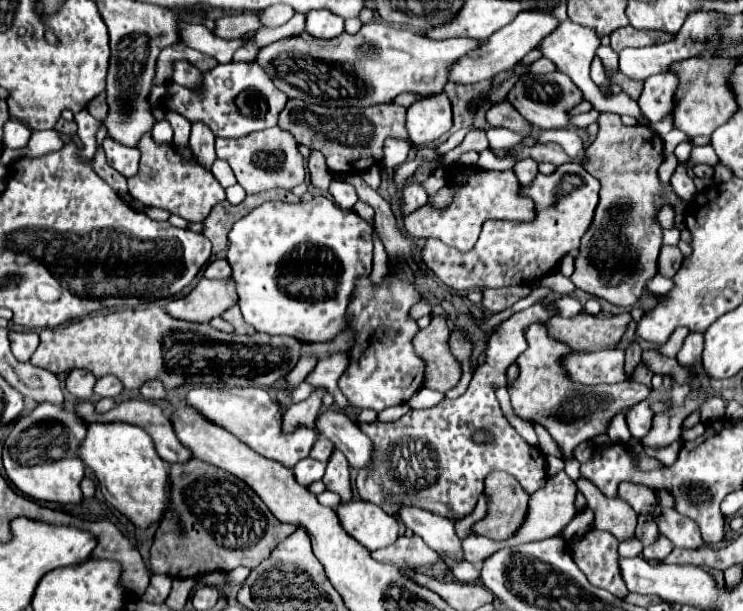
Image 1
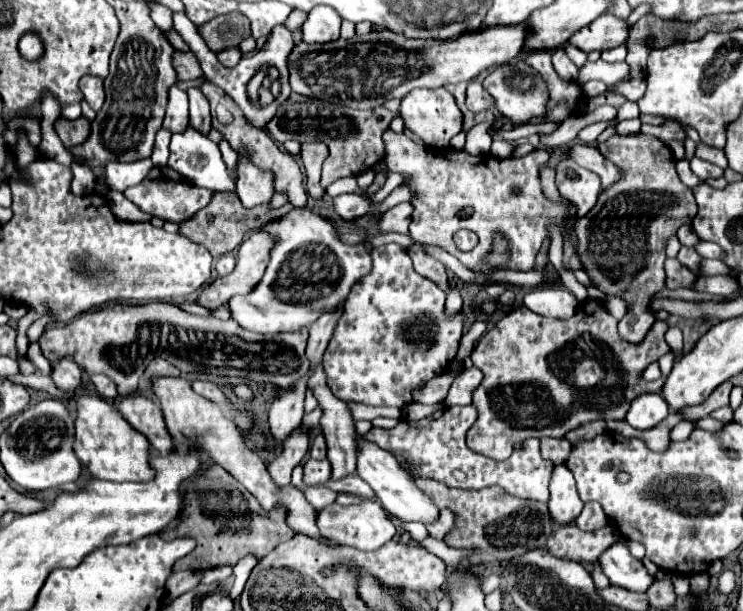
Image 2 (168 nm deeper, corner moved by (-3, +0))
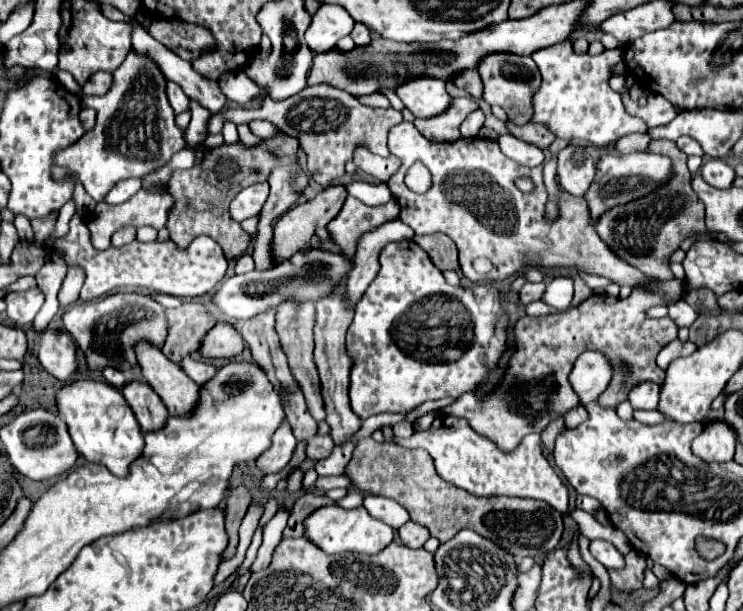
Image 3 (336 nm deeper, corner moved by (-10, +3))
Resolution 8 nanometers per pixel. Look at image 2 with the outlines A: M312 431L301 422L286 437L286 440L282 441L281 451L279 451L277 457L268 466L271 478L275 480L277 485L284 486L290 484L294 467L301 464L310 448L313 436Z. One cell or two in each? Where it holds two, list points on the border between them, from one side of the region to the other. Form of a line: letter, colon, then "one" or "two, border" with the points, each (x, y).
A: one

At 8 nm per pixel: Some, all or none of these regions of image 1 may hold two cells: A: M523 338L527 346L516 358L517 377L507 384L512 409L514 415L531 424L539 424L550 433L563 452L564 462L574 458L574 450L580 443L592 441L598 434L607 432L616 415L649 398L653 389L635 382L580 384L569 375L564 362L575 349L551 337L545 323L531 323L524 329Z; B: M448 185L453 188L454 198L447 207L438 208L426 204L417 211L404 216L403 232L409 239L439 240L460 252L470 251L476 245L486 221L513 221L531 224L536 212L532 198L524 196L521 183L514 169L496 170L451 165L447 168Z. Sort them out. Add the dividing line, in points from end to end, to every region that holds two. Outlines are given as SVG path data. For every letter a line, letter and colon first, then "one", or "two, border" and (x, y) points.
A: one
B: one

